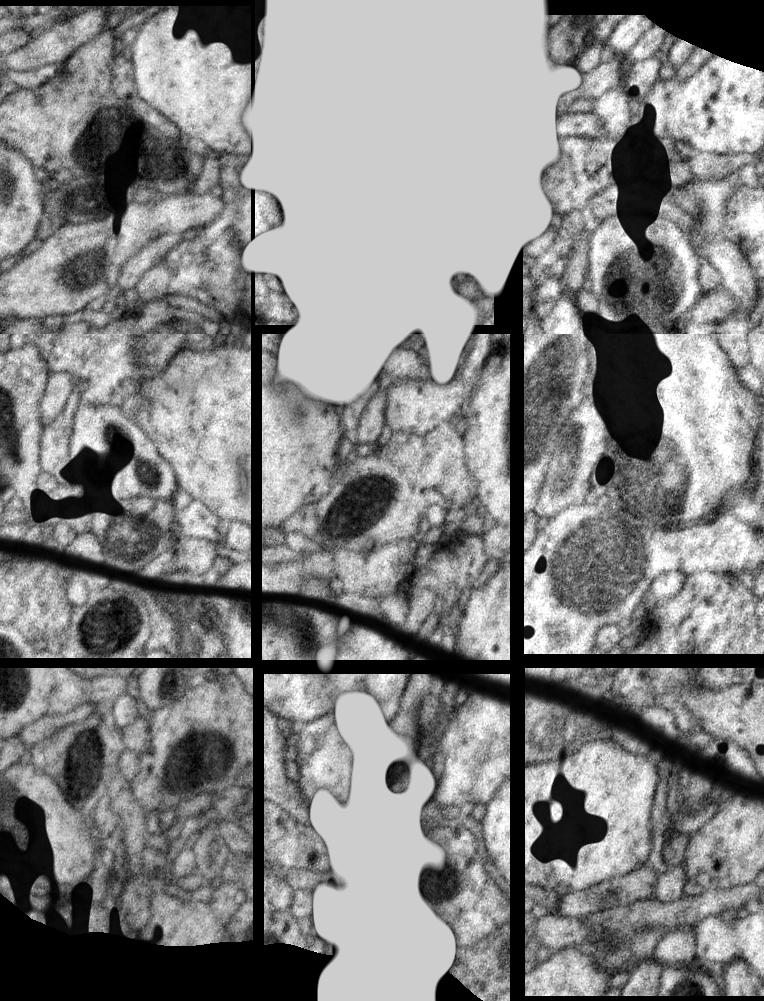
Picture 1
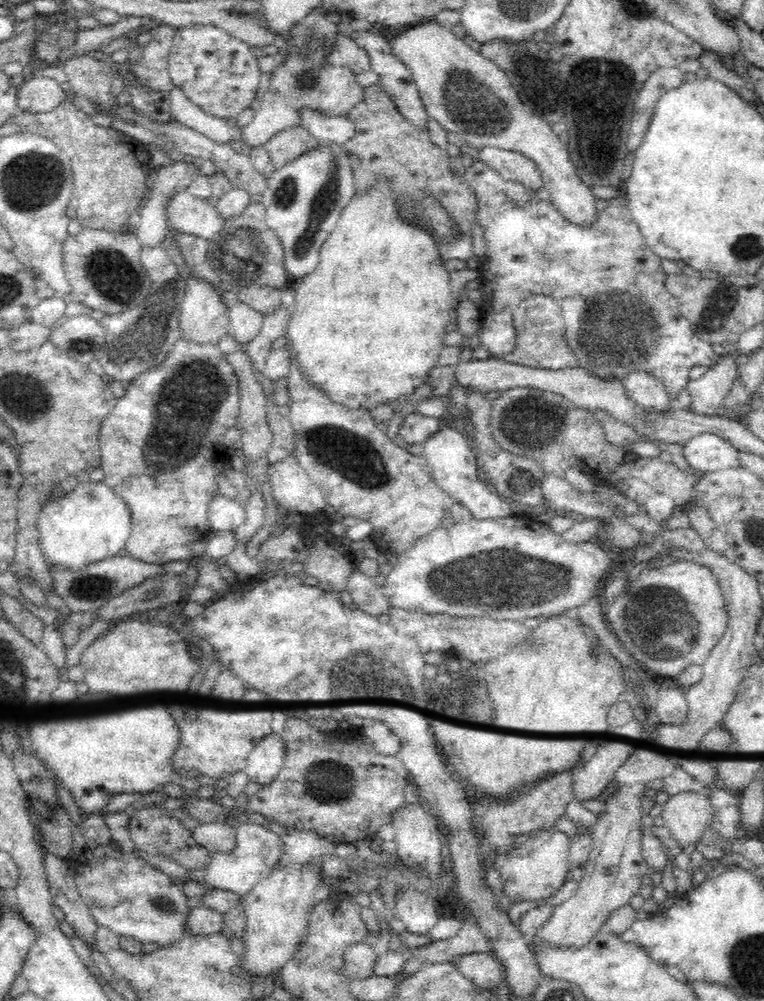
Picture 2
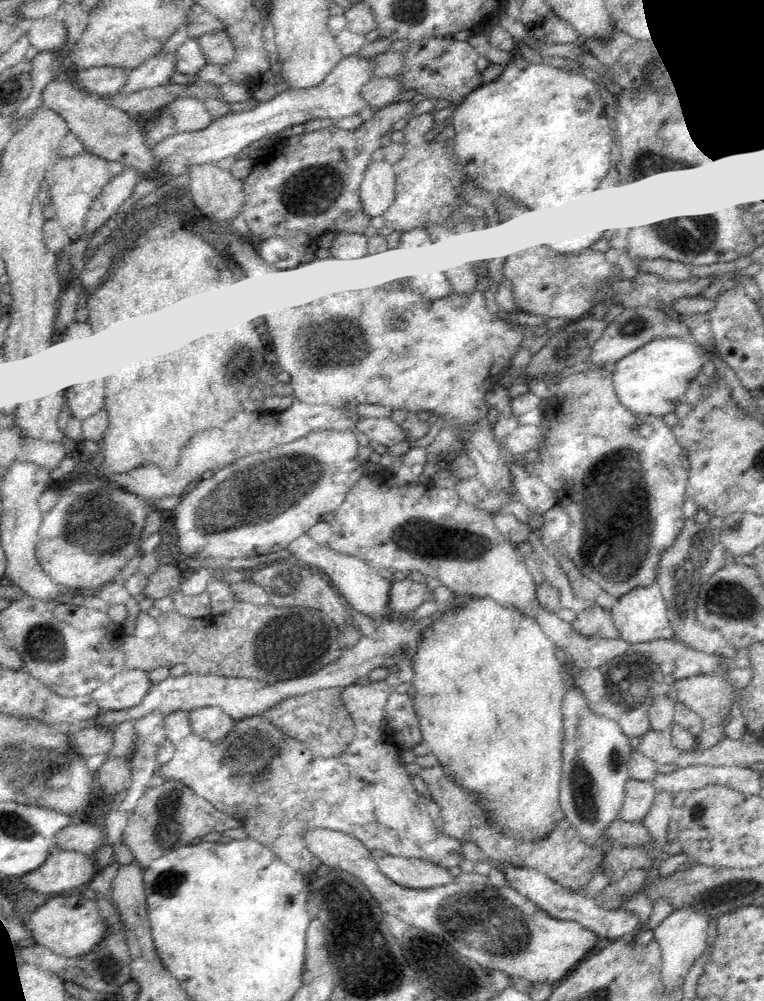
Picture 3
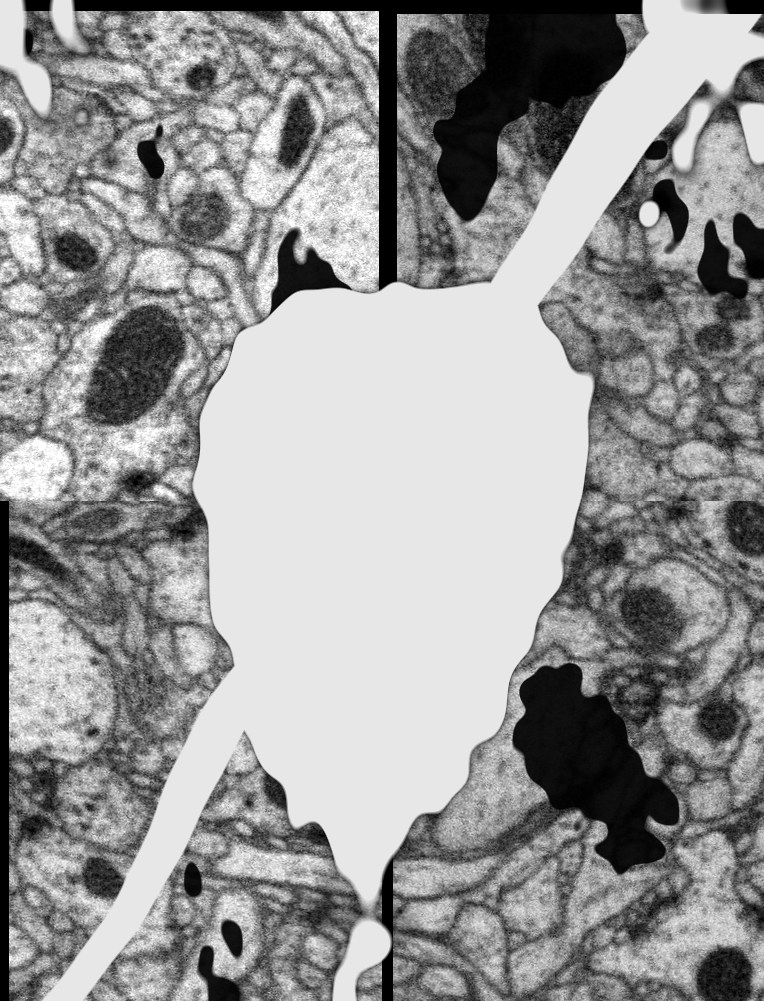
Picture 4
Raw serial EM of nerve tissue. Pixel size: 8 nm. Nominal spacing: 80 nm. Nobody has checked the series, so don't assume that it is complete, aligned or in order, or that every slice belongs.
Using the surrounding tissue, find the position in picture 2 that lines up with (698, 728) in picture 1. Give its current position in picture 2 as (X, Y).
(277, 808)

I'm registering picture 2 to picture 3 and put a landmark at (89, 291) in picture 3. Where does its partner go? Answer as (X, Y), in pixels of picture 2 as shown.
(573, 777)

